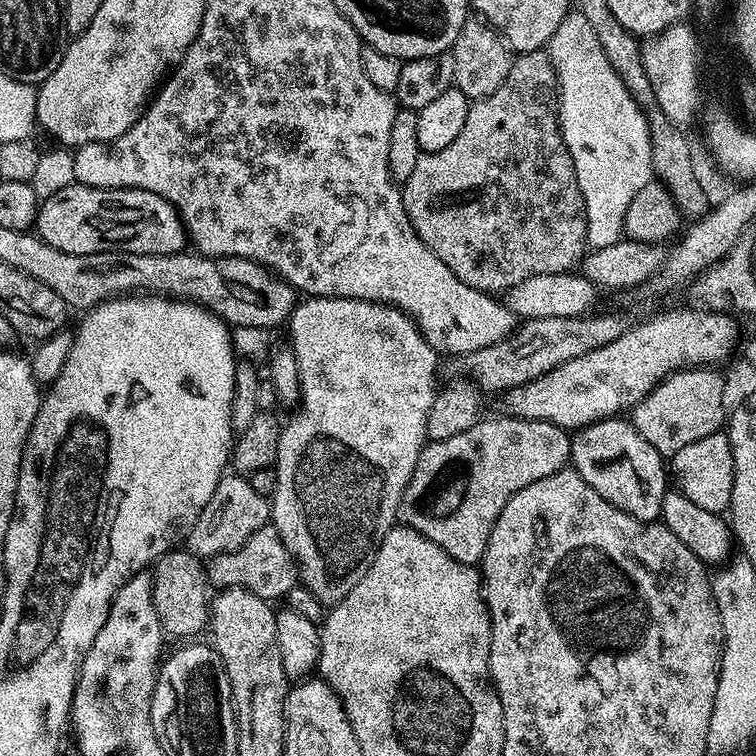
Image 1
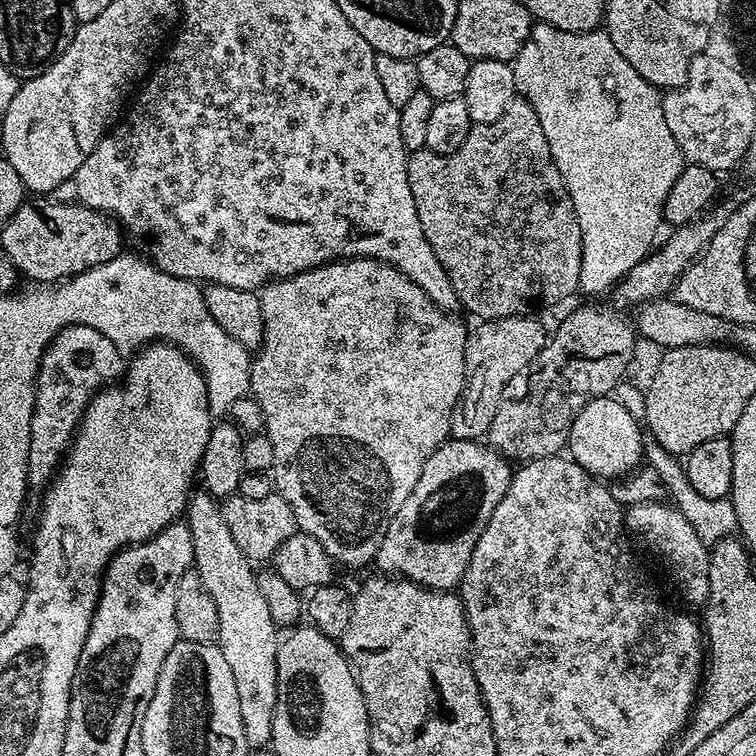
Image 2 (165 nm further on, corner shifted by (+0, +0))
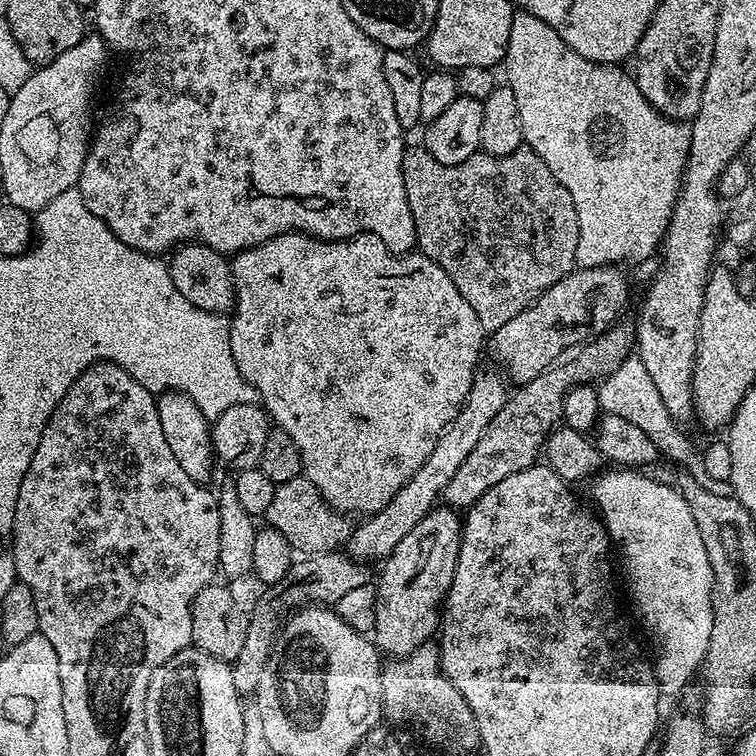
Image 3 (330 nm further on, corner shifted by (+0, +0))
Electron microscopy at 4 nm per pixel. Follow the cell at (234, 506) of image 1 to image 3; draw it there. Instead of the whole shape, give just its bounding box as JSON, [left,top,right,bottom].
[266,475,354,556]

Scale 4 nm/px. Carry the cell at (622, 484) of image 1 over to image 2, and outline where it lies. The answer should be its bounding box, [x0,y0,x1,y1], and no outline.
[567,395,645,482]

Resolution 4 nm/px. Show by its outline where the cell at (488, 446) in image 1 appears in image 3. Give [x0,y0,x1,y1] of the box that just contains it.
[374,506,462,658]

